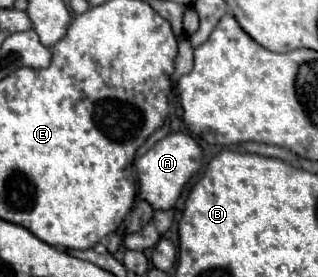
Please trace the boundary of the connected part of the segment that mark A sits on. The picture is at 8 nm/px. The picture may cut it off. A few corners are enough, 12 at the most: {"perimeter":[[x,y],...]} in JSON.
{"perimeter":[[167,134],[135,162],[139,198],[171,210],[203,150]]}

